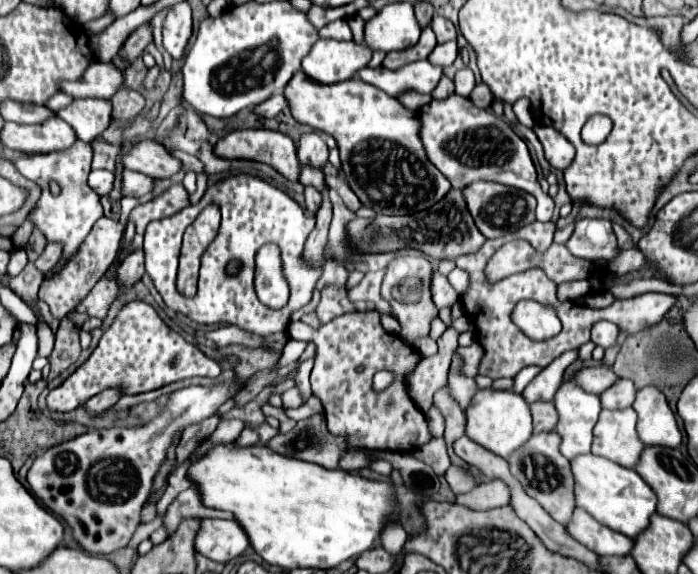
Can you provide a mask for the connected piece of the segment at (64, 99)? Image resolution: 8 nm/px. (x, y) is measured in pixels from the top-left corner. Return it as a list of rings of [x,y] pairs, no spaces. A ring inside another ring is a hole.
[[[54,93],[54,95],[46,101],[48,109],[54,109],[54,111],[58,111],[58,109],[66,107],[68,103],[72,103],[72,97],[68,97],[68,95],[64,95],[64,93]]]

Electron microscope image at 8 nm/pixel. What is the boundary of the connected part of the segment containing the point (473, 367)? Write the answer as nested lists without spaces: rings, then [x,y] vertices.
[[[474,343],[470,347],[458,347],[458,353],[466,361],[466,367],[464,369],[468,369],[468,375],[470,377],[476,377],[478,375],[478,369],[480,369],[480,361],[484,357],[484,349],[478,343]]]

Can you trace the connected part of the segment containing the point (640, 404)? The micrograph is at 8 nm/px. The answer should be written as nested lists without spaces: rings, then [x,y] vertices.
[[[656,387],[640,389],[636,393],[636,401],[632,407],[638,413],[638,437],[646,447],[650,445],[678,447],[680,445],[682,433],[660,389]]]

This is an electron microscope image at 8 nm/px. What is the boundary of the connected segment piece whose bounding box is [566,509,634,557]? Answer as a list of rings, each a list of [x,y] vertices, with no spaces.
[[[584,509],[574,511],[566,529],[576,541],[586,545],[600,557],[612,557],[612,555],[626,557],[626,555],[630,555],[630,551],[634,547],[634,539],[630,539],[618,531],[612,531],[606,525],[600,525]]]

